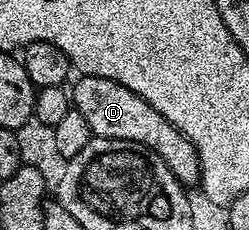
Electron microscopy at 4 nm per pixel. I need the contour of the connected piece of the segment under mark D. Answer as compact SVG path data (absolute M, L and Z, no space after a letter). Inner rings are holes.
M87 74L79 79L72 89L72 106L80 112L80 116L84 116L84 120L88 120L88 128L93 137L132 140L152 148L152 152L159 154L172 168L176 180L180 180L187 188L193 187L193 182L195 185L201 179L200 156L192 140L168 124L168 120L160 116L160 112L156 112L148 100L136 96L136 92L124 88L124 84L116 80L104 80L104 76Z

